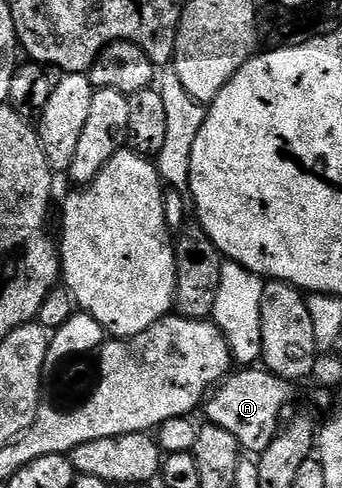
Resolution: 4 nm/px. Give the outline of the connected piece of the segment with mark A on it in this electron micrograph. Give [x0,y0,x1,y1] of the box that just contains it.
[204,366,293,454]

